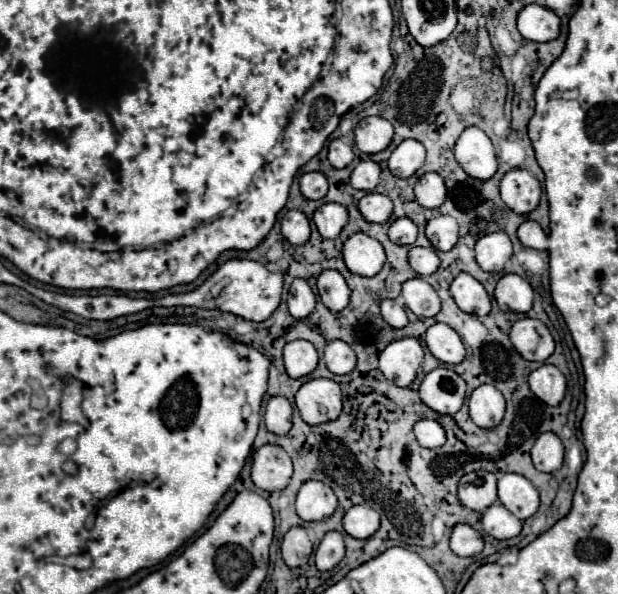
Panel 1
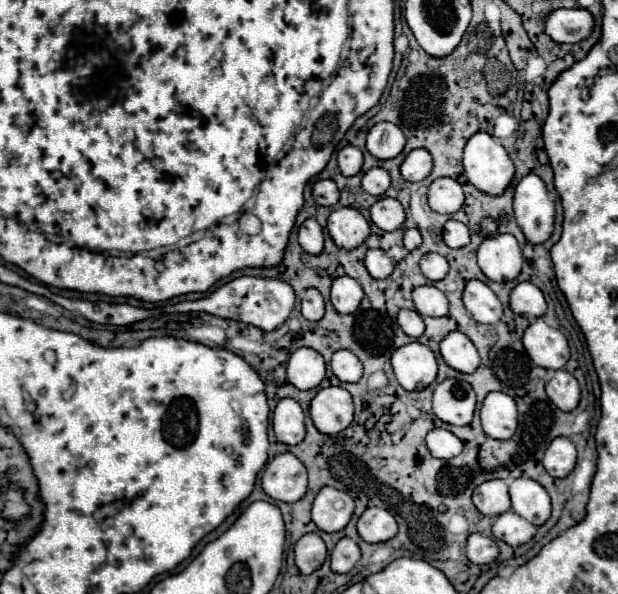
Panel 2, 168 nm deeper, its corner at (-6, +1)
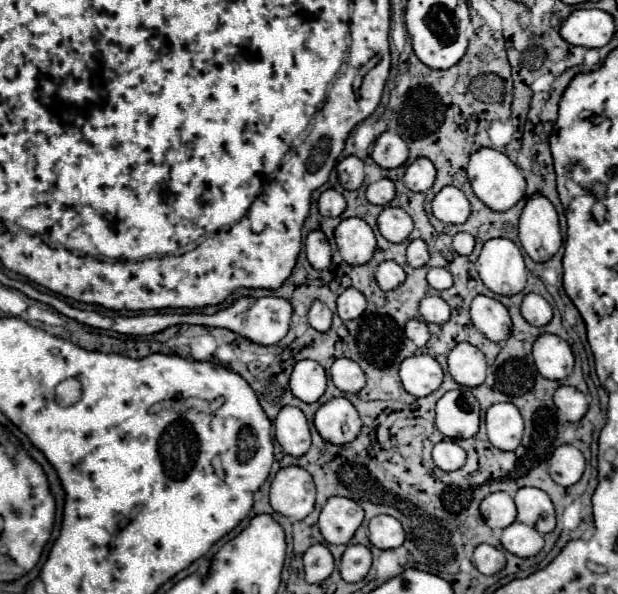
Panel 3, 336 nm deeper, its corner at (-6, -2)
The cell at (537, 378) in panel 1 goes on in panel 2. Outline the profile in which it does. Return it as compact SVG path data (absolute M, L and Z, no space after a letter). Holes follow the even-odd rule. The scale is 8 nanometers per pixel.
M559 369L555 371L553 379L547 383L547 395L559 409L573 411L579 405L581 389L577 379L571 373Z

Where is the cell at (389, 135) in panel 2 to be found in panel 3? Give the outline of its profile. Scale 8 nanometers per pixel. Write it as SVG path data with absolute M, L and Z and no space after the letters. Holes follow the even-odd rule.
M383 132L371 150L371 158L381 168L397 168L407 160L407 144L395 132Z

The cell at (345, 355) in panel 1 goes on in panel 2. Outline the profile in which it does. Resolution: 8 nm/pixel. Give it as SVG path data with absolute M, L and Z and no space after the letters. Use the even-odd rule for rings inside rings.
M347 349L333 353L331 369L333 369L333 375L343 383L357 383L363 377L361 361Z

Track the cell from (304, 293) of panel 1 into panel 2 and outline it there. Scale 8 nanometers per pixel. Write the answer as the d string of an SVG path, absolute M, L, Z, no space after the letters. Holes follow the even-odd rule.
M307 289L301 303L301 313L309 321L319 321L325 315L325 301L317 289Z

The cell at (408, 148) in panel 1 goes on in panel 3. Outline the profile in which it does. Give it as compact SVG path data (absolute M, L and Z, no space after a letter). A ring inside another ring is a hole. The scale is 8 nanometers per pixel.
M419 158L405 170L405 186L415 192L427 192L435 182L435 166L427 158Z

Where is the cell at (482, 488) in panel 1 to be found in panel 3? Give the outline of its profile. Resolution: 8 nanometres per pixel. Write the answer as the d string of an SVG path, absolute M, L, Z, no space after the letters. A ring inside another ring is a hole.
M493 492L481 502L481 516L487 526L493 530L501 530L515 522L515 502L507 492Z

